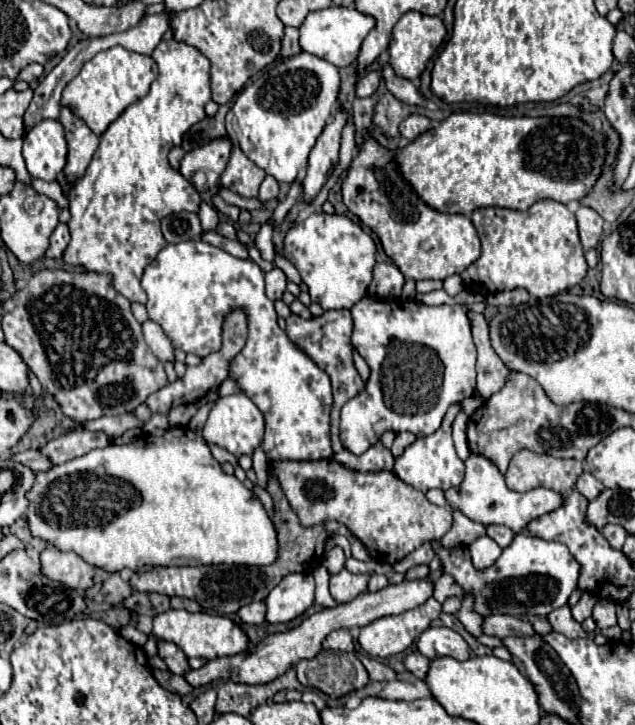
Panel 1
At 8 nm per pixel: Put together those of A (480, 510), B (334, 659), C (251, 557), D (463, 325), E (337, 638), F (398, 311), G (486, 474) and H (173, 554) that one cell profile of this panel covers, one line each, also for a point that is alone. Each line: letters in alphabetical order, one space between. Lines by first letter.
A G
B
C H
D F
E

